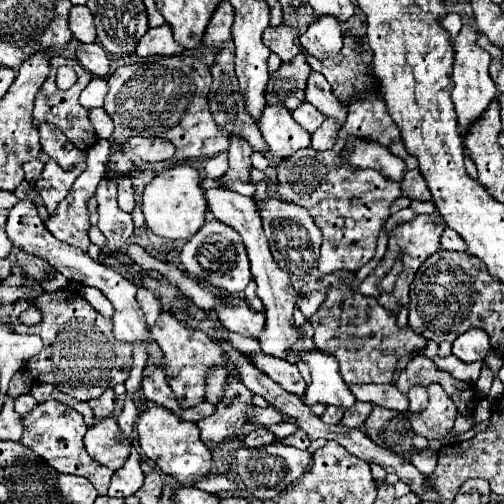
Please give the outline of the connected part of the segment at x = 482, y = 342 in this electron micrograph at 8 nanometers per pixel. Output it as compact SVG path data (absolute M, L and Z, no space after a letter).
M469 329L469 331L465 331L465 335L459 335L453 341L453 355L457 359L461 359L463 363L483 361L489 351L491 351L491 343L489 343L489 337L485 335L485 331Z

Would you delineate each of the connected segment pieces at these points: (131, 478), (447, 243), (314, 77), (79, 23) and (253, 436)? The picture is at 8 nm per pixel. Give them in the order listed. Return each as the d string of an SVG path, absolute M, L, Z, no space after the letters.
M131 446L131 453L127 463L117 469L111 477L109 497L129 497L139 491L143 485L143 471L141 471L141 457L135 446Z
M445 229L443 237L441 237L441 249L449 249L449 251L465 251L465 241L453 231L453 229Z
M311 73L305 87L305 99L317 107L325 117L333 117L339 123L347 119L347 107L333 95L329 83L323 79L321 73Z
M73 5L69 11L69 29L81 43L95 43L93 15L85 5Z
M259 427L259 429L255 429L253 433L249 433L249 435L245 437L245 445L247 445L249 449L257 449L257 447L269 445L269 443L273 443L273 441L275 441L275 435L273 435L269 429L265 429L265 427Z

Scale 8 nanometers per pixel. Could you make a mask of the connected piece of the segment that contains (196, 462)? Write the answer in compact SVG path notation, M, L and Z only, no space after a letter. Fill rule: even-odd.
M145 401L143 413L139 415L135 427L139 433L139 445L141 445L143 453L151 461L155 461L167 475L175 477L181 485L191 485L209 473L213 459L211 459L211 453L205 447L205 443L199 439L197 427L183 421L173 411L161 407L153 401Z

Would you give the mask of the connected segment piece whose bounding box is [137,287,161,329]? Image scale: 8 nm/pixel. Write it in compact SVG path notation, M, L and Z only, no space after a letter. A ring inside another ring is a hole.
M139 287L139 291L137 291L137 303L141 303L141 309L143 309L143 313L145 313L147 327L151 329L153 323L157 321L159 313L161 313L161 307L159 307L159 299L157 299L157 295L151 293L151 291L147 291L147 289L143 289L143 287Z

